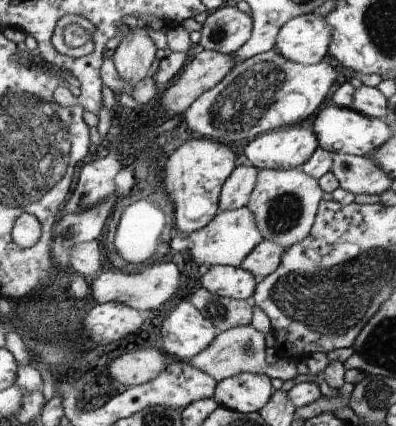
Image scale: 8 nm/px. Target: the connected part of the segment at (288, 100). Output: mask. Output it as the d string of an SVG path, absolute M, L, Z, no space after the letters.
M274 50L266 51L234 65L222 81L199 96L184 112L186 126L188 126L188 132L196 139L221 140L224 144L252 140L272 129L298 125L308 116L312 116L328 96L334 82L336 82L336 70L326 62L303 65L288 60Z

